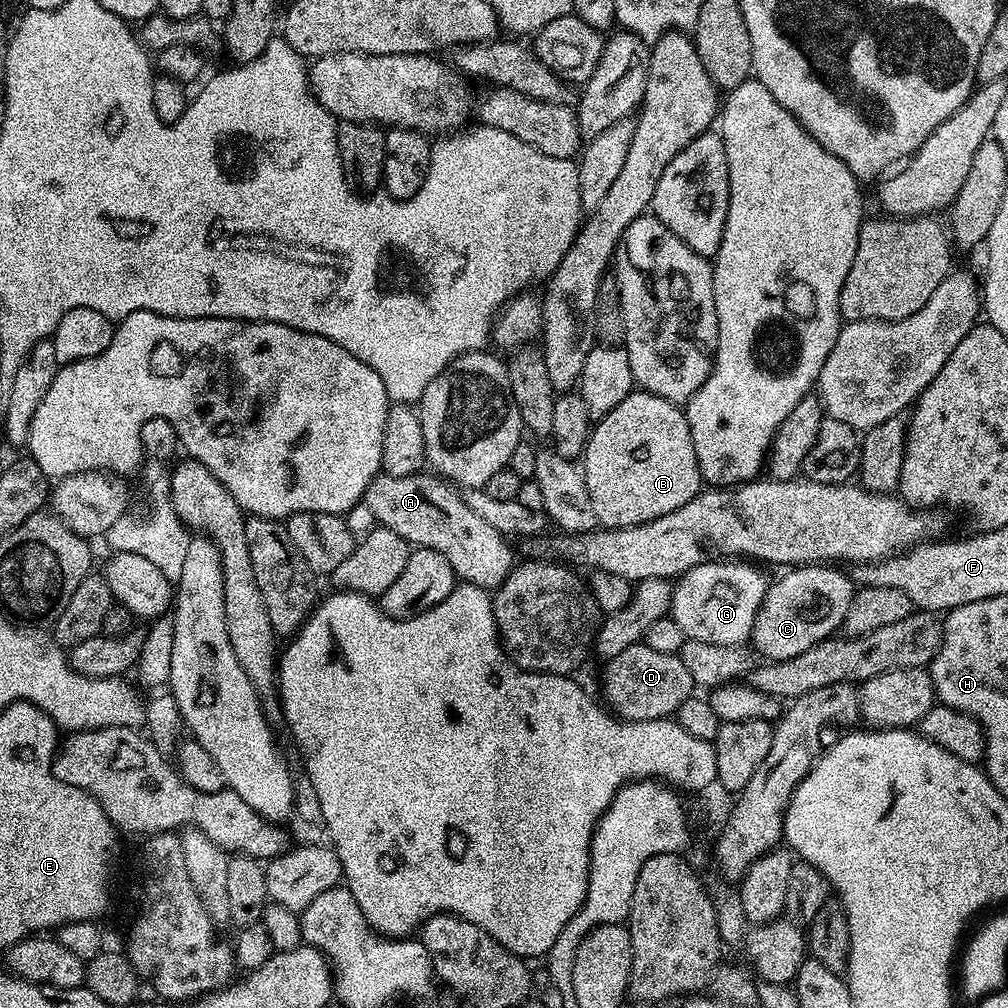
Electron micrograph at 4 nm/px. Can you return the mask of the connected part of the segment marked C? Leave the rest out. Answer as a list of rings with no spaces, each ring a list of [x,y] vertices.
[[[824,562],[792,566],[781,571],[784,573],[769,583],[766,598],[762,598],[762,606],[758,610],[758,618],[754,618],[754,630],[750,637],[751,647],[759,655],[761,652],[765,661],[786,661],[796,658],[800,654],[805,654],[816,643],[822,643],[841,631],[853,599],[854,581],[847,571],[839,572],[836,568],[839,567],[829,566]]]

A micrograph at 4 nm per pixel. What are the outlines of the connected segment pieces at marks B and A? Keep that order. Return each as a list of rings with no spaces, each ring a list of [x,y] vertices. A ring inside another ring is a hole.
[[[633,390],[629,396],[622,398],[622,402],[618,402],[618,406],[614,406],[614,410],[610,410],[610,414],[595,421],[588,434],[588,443],[584,445],[582,467],[597,525],[611,530],[649,524],[654,518],[670,514],[670,510],[686,506],[686,502],[696,499],[696,495],[702,491],[700,467],[694,454],[694,438],[690,434],[685,409],[643,390]]]
[[[427,471],[415,472],[406,478],[394,478],[393,476],[378,475],[372,479],[362,501],[363,507],[368,507],[370,515],[376,519],[375,523],[381,528],[394,530],[394,534],[406,541],[410,546],[438,550],[446,562],[456,571],[457,577],[465,584],[473,584],[485,590],[495,590],[500,583],[510,574],[514,566],[512,560],[512,548],[506,537],[490,522],[478,518],[474,510],[459,495],[451,492],[453,489],[439,475],[429,474]]]

